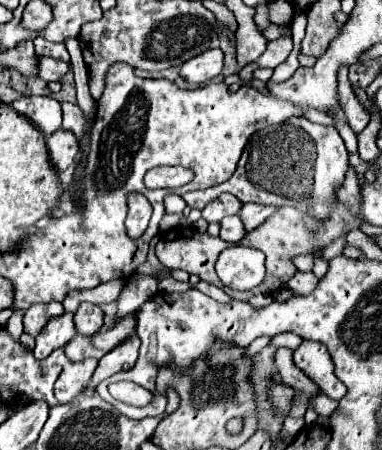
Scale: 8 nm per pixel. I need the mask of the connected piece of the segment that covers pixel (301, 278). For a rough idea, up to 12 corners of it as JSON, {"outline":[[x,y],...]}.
{"outline":[[297,271],[287,283],[297,295],[307,295],[317,285],[313,273]]}

